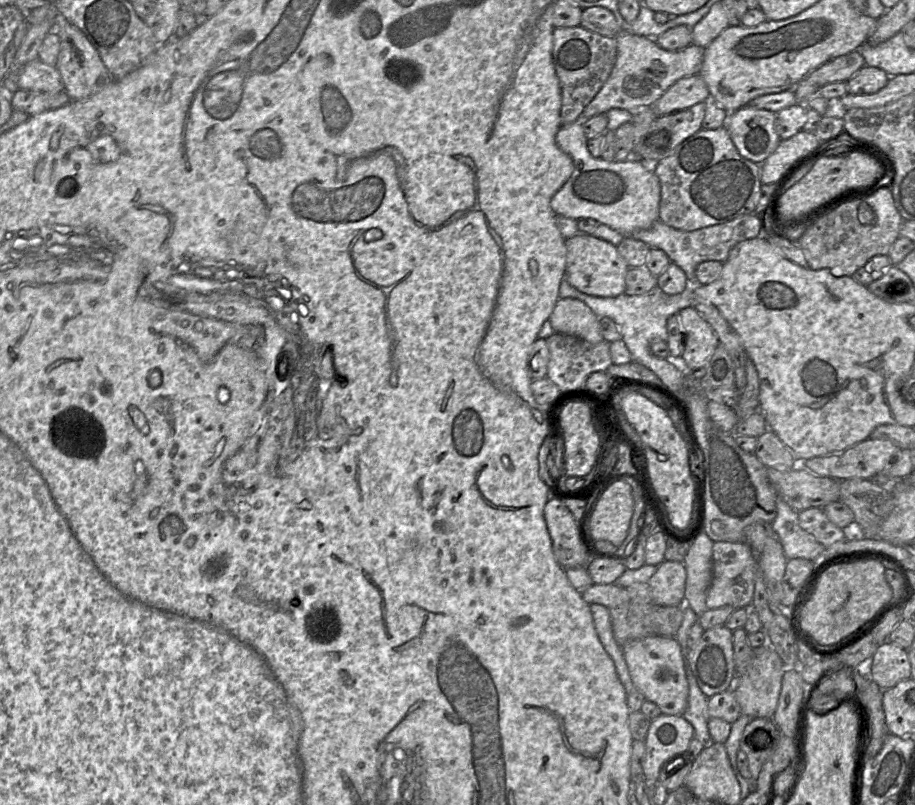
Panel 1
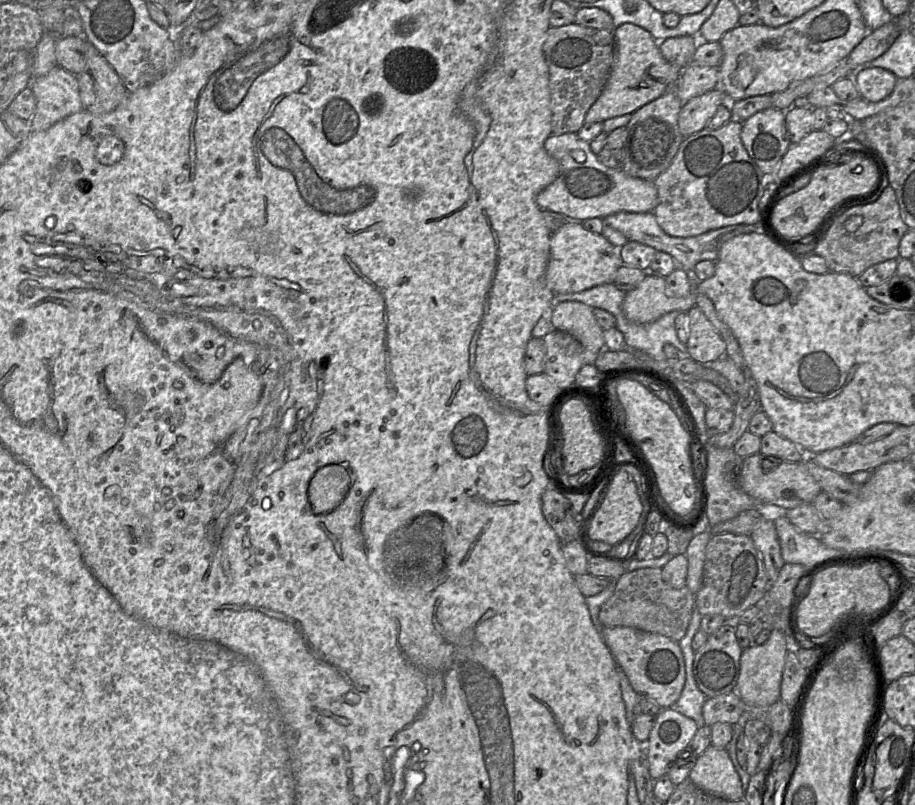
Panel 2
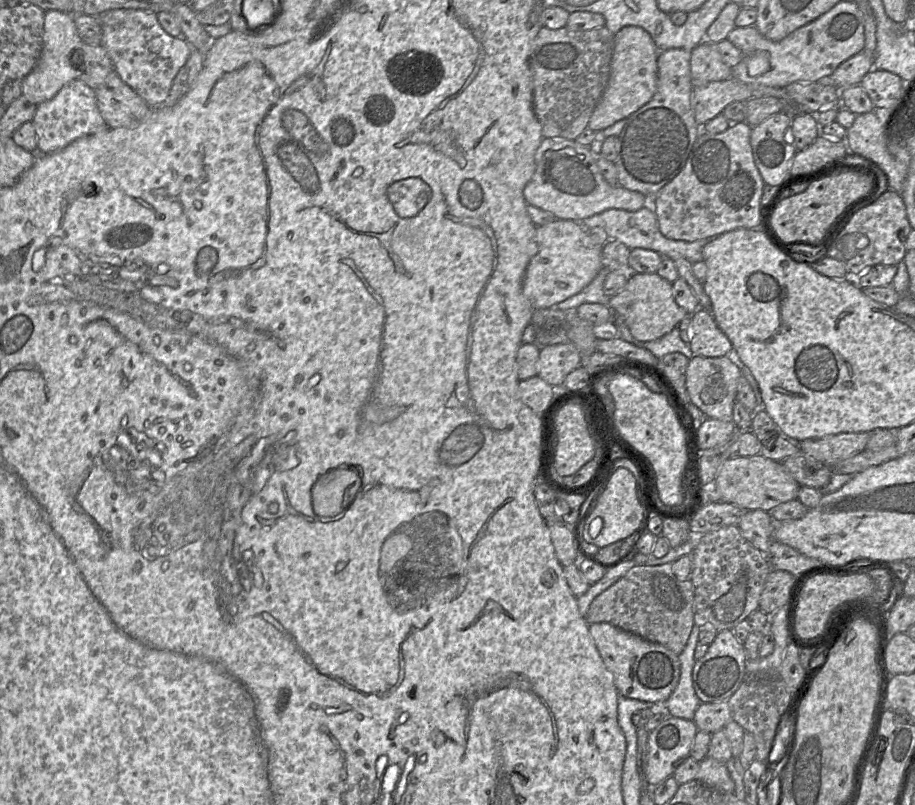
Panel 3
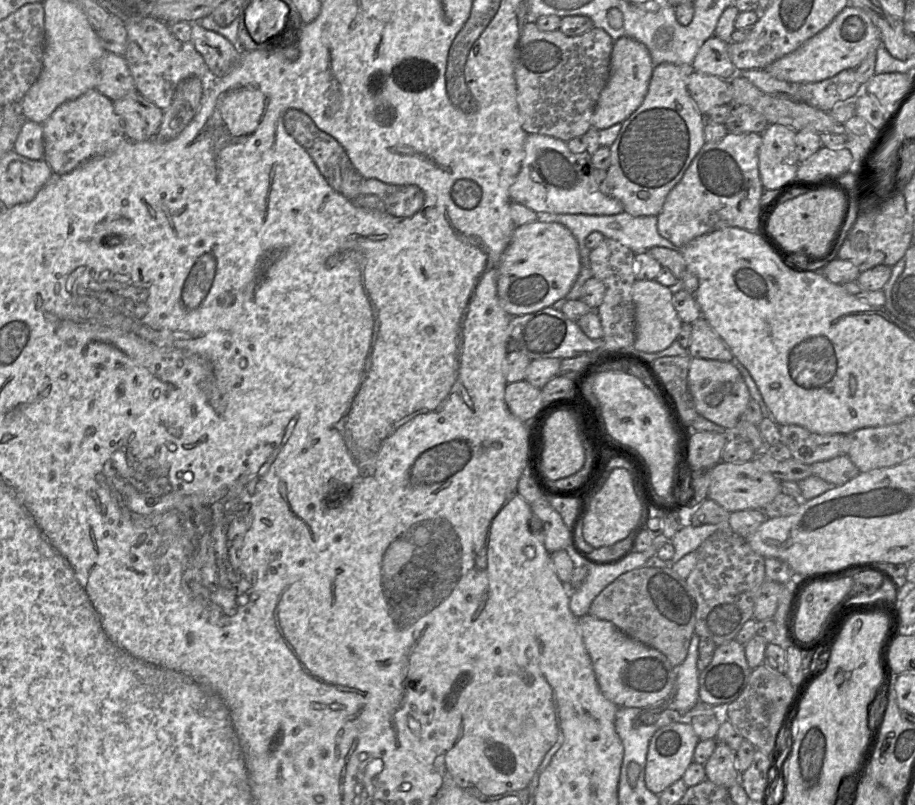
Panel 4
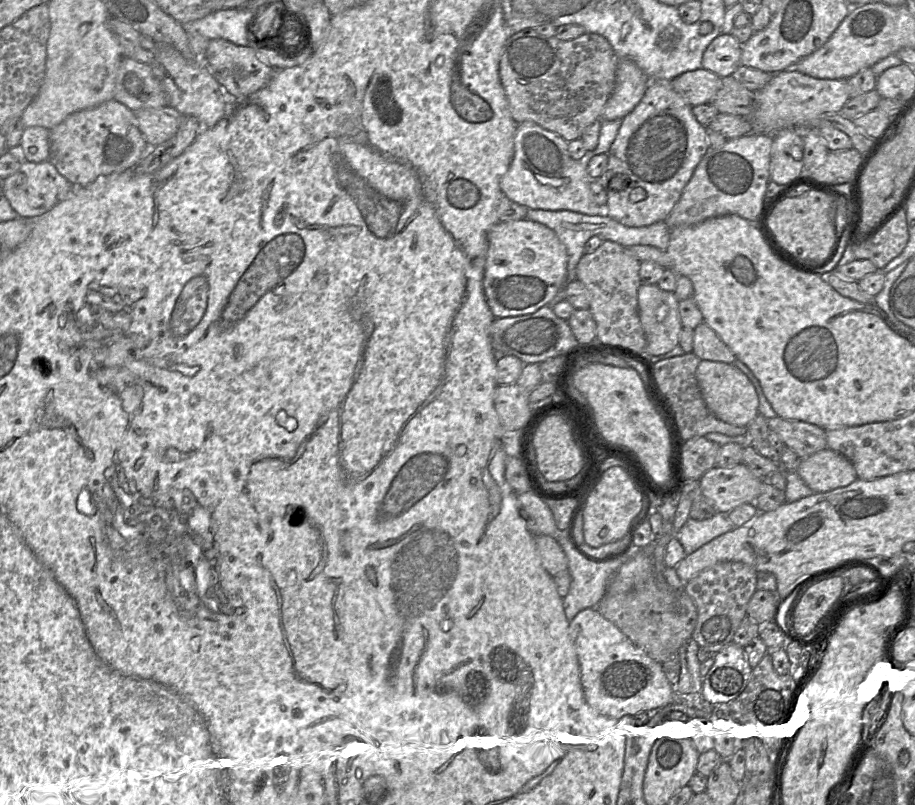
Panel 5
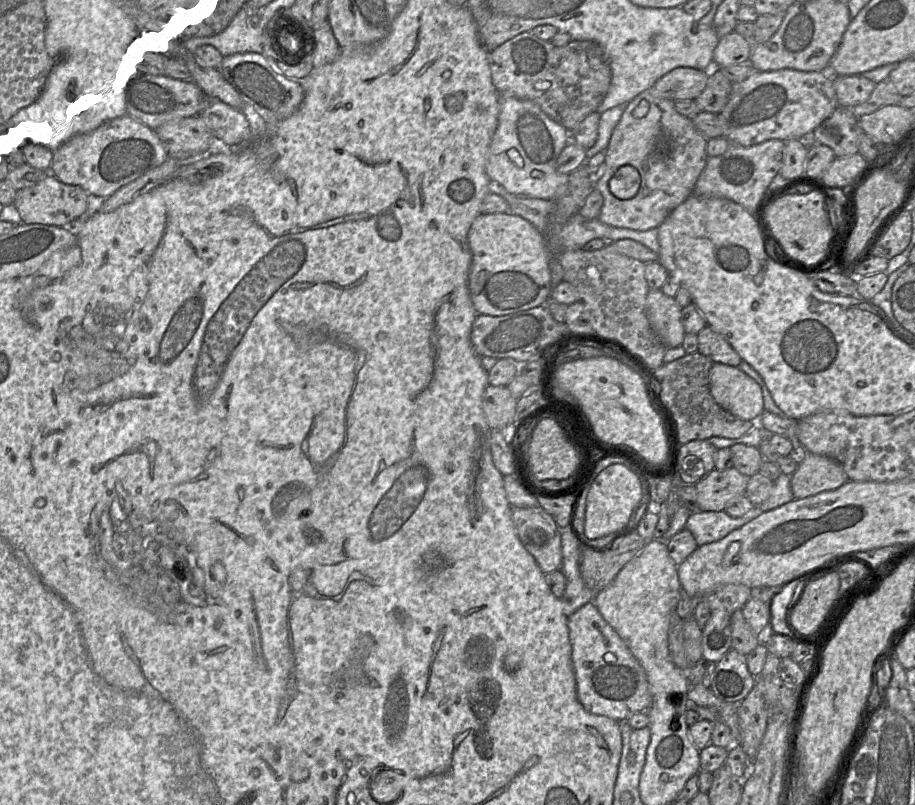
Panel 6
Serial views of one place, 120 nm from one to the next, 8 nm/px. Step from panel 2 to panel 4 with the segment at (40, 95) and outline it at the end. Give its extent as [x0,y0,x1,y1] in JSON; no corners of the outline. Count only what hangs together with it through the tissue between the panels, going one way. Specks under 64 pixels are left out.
[41,89,127,175]

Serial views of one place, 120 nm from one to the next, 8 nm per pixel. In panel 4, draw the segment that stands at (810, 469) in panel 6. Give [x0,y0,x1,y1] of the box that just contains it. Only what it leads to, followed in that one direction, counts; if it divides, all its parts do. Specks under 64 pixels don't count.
[810,455,860,486]

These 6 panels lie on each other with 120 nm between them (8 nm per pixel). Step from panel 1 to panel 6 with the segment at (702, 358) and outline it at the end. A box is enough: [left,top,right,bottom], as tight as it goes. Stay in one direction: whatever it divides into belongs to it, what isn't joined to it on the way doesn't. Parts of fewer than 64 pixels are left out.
[698,326,742,367]

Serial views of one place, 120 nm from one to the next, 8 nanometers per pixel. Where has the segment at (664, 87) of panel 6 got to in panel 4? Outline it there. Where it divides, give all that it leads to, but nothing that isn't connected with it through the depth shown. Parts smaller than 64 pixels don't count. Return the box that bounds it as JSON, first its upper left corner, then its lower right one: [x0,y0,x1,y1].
[687,71,733,116]

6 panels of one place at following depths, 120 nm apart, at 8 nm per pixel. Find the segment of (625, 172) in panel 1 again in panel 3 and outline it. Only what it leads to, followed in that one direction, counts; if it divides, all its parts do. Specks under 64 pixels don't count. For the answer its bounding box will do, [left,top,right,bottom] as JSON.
[523,137,647,222]

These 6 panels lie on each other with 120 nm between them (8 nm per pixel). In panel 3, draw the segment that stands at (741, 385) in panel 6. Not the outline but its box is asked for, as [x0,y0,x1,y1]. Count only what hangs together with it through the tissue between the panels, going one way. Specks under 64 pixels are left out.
[686,356,739,421]

